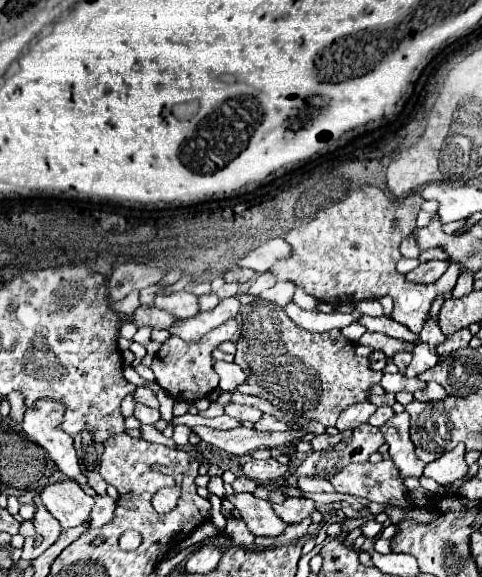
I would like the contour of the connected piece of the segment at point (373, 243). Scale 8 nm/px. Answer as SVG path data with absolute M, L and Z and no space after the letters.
M377 187L355 189L343 201L319 211L313 221L291 229L285 241L293 247L293 255L277 261L269 273L277 281L291 281L307 295L331 305L391 295L395 299L393 319L419 335L435 297L449 293L461 273L459 265L451 263L435 283L419 285L407 281L407 277L395 269L401 259L399 245L413 231L421 203L423 197L419 193L405 199L391 199Z

